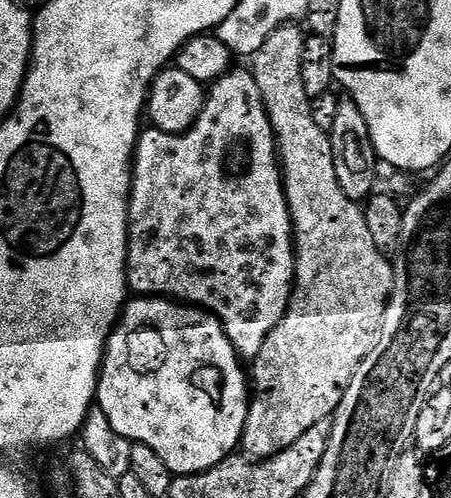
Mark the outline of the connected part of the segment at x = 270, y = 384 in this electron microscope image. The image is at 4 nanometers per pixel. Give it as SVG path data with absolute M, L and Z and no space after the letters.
M299 25L278 27L269 37L269 41L265 41L265 45L261 45L261 49L257 49L252 62L255 64L250 64L249 67L251 74L254 75L257 81L257 89L263 98L269 121L275 130L275 141L279 148L279 161L283 172L283 188L287 194L287 204L291 214L291 229L295 237L295 286L291 289L291 300L287 306L287 312L281 317L279 323L273 329L273 333L269 333L269 337L265 337L265 345L261 345L261 353L257 353L257 357L249 367L249 383L253 390L249 395L241 451L247 458L256 461L268 459L285 449L289 449L289 445L293 445L293 441L297 441L297 437L302 437L310 427L317 425L317 421L325 421L334 416L335 410L341 405L341 397L345 397L345 389L349 389L349 381L353 381L353 373L357 373L361 361L365 361L365 357L377 341L385 317L387 302L391 299L393 281L395 280L395 269L392 260L384 255L382 251L379 251L377 245L373 245L373 236L369 234L369 225L365 225L365 213L362 206L356 200L349 198L345 189L341 189L341 185L337 181L337 169L335 168L330 134L323 131L321 125L317 125L317 121L313 121L312 99L305 93L305 81L301 81L301 57L304 53L304 28Z

